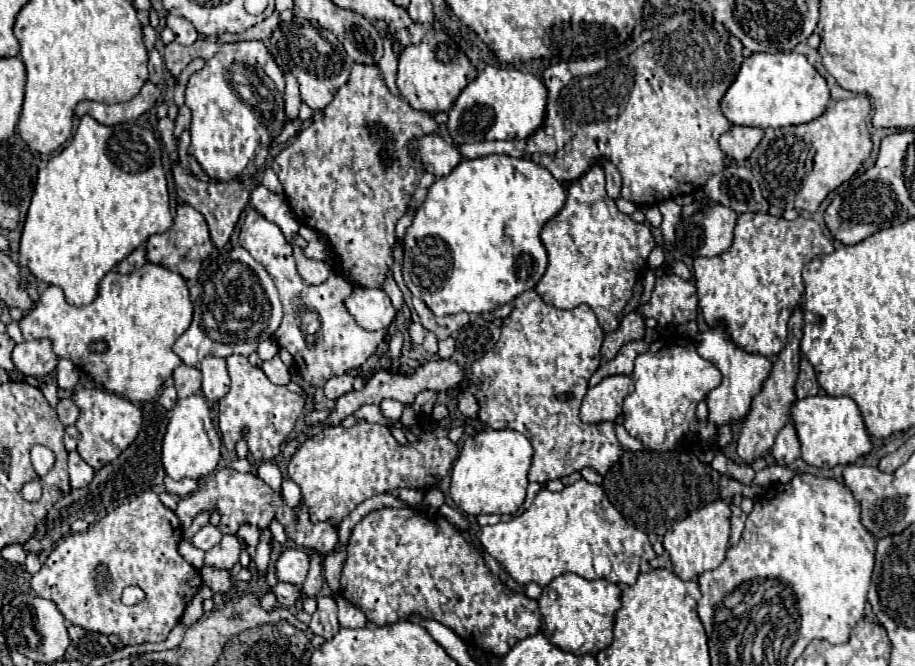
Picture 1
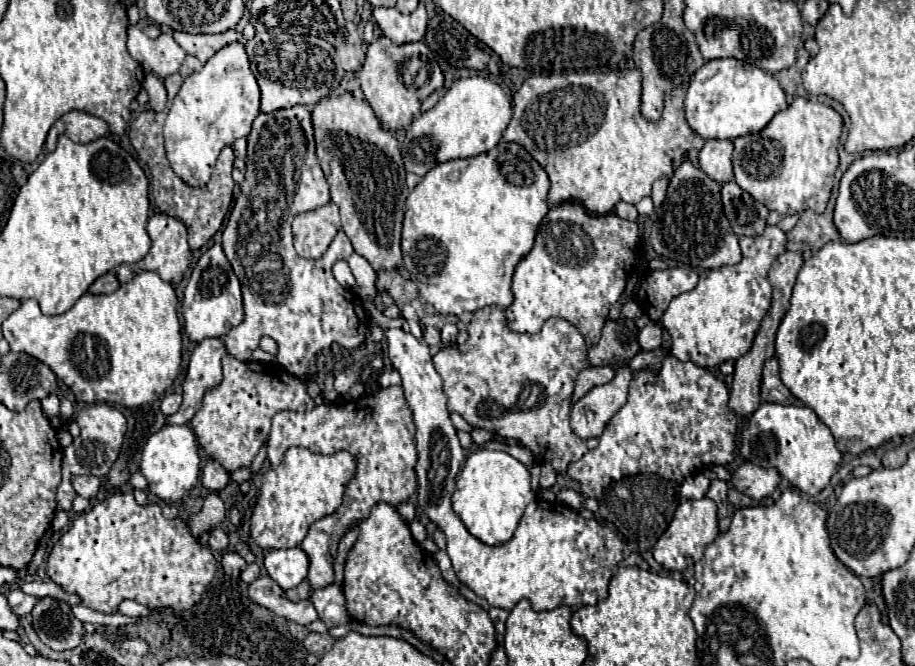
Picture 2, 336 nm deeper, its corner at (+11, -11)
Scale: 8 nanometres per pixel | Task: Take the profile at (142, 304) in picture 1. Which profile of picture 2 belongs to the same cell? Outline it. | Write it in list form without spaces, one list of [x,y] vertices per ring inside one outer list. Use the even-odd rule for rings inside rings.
[[[141,272],[137,274],[131,282],[125,282],[119,286],[119,290],[115,290],[113,294],[89,294],[85,292],[71,310],[67,310],[65,314],[59,316],[43,316],[39,310],[37,300],[25,300],[21,302],[21,308],[17,312],[13,312],[1,326],[5,340],[9,342],[13,352],[25,352],[37,360],[41,360],[43,364],[47,364],[57,378],[61,378],[75,394],[77,402],[85,402],[85,404],[93,404],[93,402],[105,402],[105,404],[117,404],[117,406],[125,406],[125,408],[135,408],[135,406],[143,406],[149,402],[159,400],[167,388],[173,386],[173,380],[179,374],[179,366],[181,366],[181,324],[179,324],[179,316],[177,316],[177,308],[179,308],[179,300],[175,296],[175,290],[171,288],[171,284],[163,282],[159,278],[157,272]]]

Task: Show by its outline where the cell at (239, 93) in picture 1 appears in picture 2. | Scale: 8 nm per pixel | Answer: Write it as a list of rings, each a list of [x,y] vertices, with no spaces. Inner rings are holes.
[[[233,42],[221,48],[207,60],[203,70],[185,78],[179,88],[173,106],[163,126],[165,152],[173,166],[173,172],[193,188],[201,188],[209,182],[219,152],[225,146],[233,146],[235,140],[249,136],[253,118],[259,110],[259,86],[249,68],[249,59],[241,42]]]

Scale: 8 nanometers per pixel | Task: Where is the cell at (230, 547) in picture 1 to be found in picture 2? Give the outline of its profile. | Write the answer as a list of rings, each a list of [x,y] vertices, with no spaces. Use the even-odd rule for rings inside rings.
[[[223,552],[223,558],[221,558],[221,564],[223,564],[223,570],[225,574],[229,574],[231,578],[239,578],[241,570],[247,566],[245,560],[237,554],[237,552]]]

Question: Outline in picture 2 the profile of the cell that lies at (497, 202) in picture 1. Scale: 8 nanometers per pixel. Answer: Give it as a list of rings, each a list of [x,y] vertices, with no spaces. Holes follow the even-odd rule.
[[[499,142],[485,154],[449,160],[431,168],[407,198],[401,240],[403,254],[407,256],[405,270],[415,280],[421,300],[433,304],[445,316],[477,312],[489,304],[507,308],[513,302],[511,278],[515,266],[533,248],[537,226],[549,212],[547,192],[549,178],[545,170],[519,144],[511,142]]]

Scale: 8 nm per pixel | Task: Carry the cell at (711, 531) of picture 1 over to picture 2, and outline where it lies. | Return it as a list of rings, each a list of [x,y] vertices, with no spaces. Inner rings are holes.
[[[709,498],[685,500],[675,510],[675,516],[673,516],[669,528],[663,532],[663,536],[653,546],[653,556],[663,568],[683,572],[703,558],[705,546],[709,542],[713,542],[713,538],[717,538],[717,534],[719,534],[719,526],[717,526],[717,506],[715,506],[715,502],[709,500]]]

